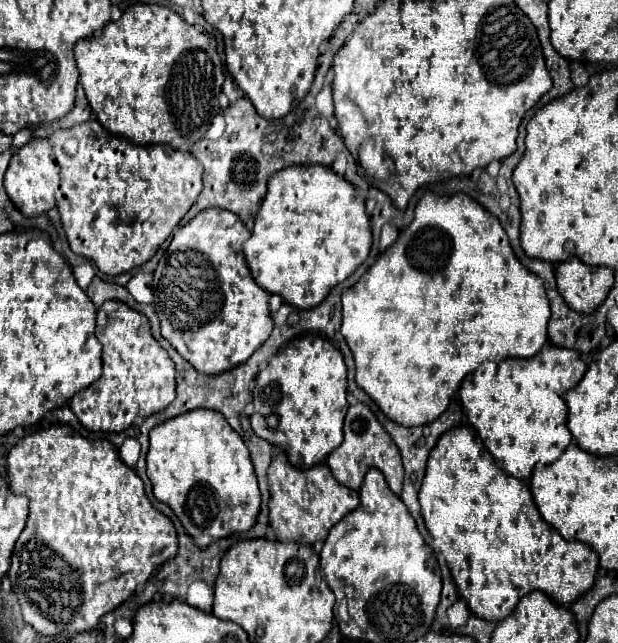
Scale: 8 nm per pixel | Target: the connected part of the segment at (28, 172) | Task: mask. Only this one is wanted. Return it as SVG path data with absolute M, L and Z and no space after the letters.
M48 136L34 138L14 152L4 176L4 188L24 216L38 216L42 212L48 212L56 204L54 194L58 190L58 180L60 180L58 172L60 168L58 168L58 162L54 160L52 140Z

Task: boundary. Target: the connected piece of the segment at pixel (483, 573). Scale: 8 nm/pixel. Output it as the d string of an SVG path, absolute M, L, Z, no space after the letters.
M454 426L444 432L430 452L426 476L420 488L420 506L426 528L440 552L446 556L460 598L474 616L500 622L516 608L518 600L532 590L542 590L558 604L572 604L592 588L598 570L598 556L580 540L566 540L542 520L532 492L524 480L516 480L494 464L482 438L470 426Z

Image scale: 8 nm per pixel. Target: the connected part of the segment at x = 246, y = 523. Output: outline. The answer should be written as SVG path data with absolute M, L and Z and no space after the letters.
M190 410L182 416L158 424L158 428L152 428L146 466L154 496L174 510L186 532L200 548L206 548L214 540L230 536L234 532L246 532L256 522L260 510L260 488L254 474L254 464L248 456L244 440L234 432L234 428L226 424L226 418L220 412Z

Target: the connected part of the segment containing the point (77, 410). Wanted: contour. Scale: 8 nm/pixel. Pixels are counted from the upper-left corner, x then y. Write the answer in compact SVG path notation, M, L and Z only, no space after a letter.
M106 300L96 318L96 338L102 344L102 376L70 400L70 410L92 432L122 432L136 416L164 410L176 398L174 364L156 342L144 314L118 300Z

